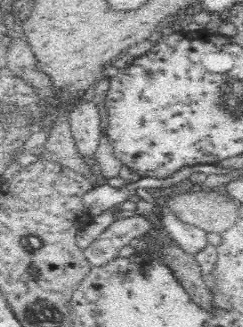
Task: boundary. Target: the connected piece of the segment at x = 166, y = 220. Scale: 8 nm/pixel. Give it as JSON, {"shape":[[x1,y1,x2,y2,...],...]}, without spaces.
{"shape":[[155,207,159,215,160,225,163,226,165,235,167,235,177,247,190,253,192,256,199,253,199,251,205,247,205,244,207,244,206,232,202,228,179,221,171,211,169,211,169,207,165,207,165,209,158,208,159,207]]}

